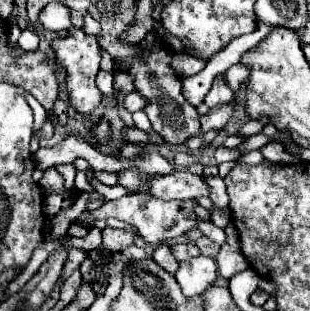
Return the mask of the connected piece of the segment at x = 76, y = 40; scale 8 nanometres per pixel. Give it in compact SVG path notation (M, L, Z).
M71 28L69 36L65 40L53 40L51 48L55 52L55 62L65 70L69 104L77 112L93 112L101 104L101 96L103 96L95 84L95 76L99 72L99 62L101 62L101 46L97 44L97 38L87 36L83 30Z

